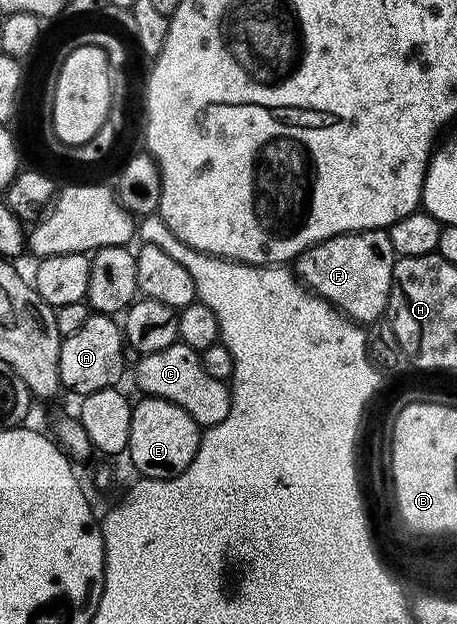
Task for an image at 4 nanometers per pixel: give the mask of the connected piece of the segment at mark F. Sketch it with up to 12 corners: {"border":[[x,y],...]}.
{"border":[[386,230],[305,249],[293,270],[348,319],[375,325],[396,258]]}

